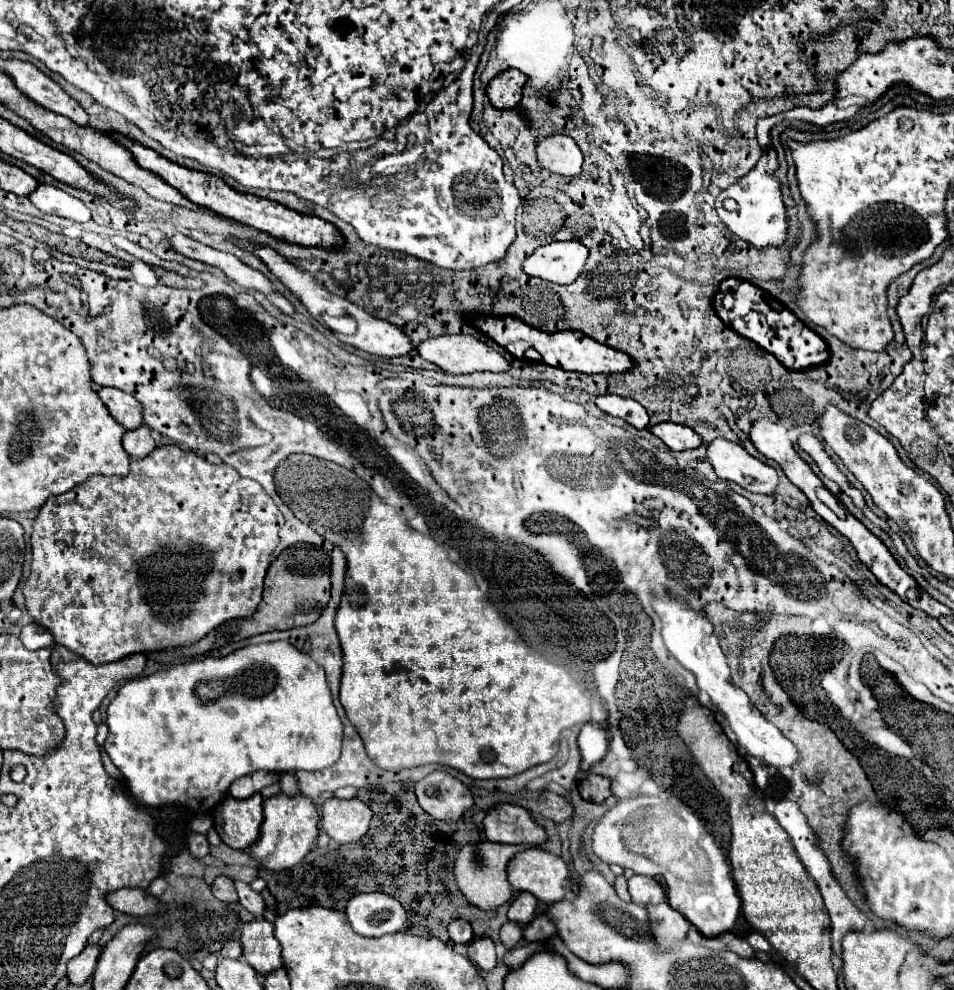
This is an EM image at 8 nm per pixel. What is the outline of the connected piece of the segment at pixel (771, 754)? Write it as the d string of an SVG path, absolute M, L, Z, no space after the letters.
M654 595L652 607L658 613L658 617L662 619L662 637L664 637L664 643L666 643L668 651L688 671L692 671L696 675L698 687L702 691L706 691L710 695L712 703L724 713L724 717L728 719L730 729L738 737L738 743L750 755L764 759L768 765L792 767L796 763L796 759L798 759L796 747L772 723L768 723L764 719L764 715L756 707L752 707L748 695L738 685L732 683L730 669L728 669L728 663L726 663L726 655L718 645L718 637L714 635L714 625L706 617L706 613L690 609L682 601L676 601L672 595L666 595L666 597Z

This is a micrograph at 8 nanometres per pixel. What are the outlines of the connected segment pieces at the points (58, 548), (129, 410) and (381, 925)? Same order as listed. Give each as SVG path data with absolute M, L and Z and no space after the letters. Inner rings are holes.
M176 445L156 447L148 457L132 459L130 473L126 477L94 475L88 477L82 485L62 495L50 497L42 505L40 513L34 519L32 531L32 573L22 589L26 597L26 611L30 613L34 623L46 627L52 633L58 645L64 645L66 649L94 665L112 663L134 653L164 651L170 647L192 645L220 623L238 617L250 617L256 611L258 603L262 601L262 581L268 565L272 563L272 553L278 545L278 531L282 525L284 515L278 511L278 507L260 483L240 477L238 471L230 465L210 465L194 451L184 451Z
M102 387L98 391L100 399L104 401L104 405L108 407L110 415L124 425L124 429L136 429L144 423L144 413L142 413L142 405L128 393L114 389L114 387Z
M358 893L346 905L346 915L358 935L380 937L404 931L406 909L388 893Z

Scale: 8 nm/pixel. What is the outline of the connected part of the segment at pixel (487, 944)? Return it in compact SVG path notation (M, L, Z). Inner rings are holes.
M476 937L470 945L468 945L468 959L484 969L484 971L492 971L496 965L496 949L494 949L494 941L490 937Z

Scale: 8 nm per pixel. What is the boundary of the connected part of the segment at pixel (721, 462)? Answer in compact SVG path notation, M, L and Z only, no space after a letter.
M714 439L708 445L708 461L720 479L734 481L750 493L774 495L780 483L774 467L752 457L740 443L728 439Z

